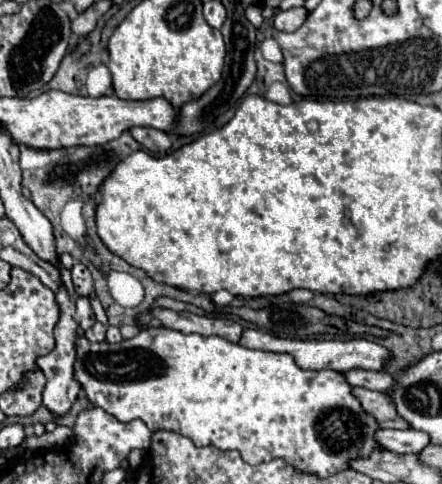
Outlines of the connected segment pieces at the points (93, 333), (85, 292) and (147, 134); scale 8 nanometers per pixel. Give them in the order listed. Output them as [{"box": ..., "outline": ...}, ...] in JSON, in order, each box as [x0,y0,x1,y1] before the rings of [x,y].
[{"box":[84,321,106,343],"outline":[[[96,321],[96,323],[84,333],[84,337],[86,337],[88,341],[92,341],[92,343],[100,343],[100,341],[106,339],[106,327]]]},{"box":[72,263,94,297],"outline":[[[76,263],[76,265],[72,267],[72,281],[74,281],[74,291],[76,291],[76,295],[80,295],[80,297],[88,297],[88,295],[92,293],[92,289],[94,289],[92,275],[90,275],[90,271],[86,269],[86,265],[82,265],[82,263]]]},{"box":[130,127,172,153],"outline":[[[132,127],[130,129],[132,137],[148,151],[152,153],[166,153],[169,151],[172,142],[168,133],[160,131],[160,129],[152,129],[152,127]]]}]

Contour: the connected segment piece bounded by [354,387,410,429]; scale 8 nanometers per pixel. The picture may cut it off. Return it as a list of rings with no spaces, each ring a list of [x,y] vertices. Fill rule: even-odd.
[[[354,387],[354,395],[360,399],[362,407],[366,413],[372,413],[380,427],[390,427],[390,429],[408,429],[408,421],[404,421],[398,413],[396,407],[392,407],[392,397],[386,393],[370,391],[364,387]]]

